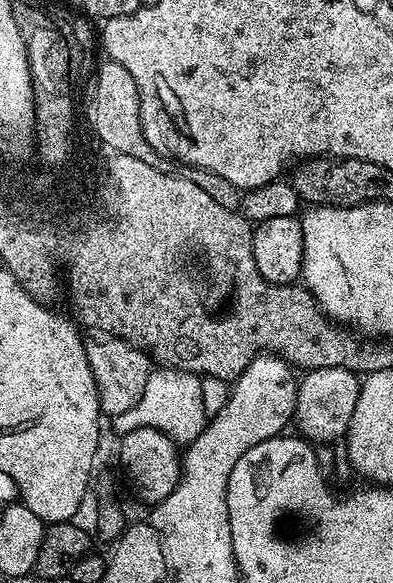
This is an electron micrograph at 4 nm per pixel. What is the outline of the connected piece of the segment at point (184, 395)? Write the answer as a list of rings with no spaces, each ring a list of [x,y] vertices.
[[[171,367],[154,369],[146,380],[144,395],[128,411],[112,417],[111,422],[118,431],[117,434],[122,436],[139,427],[153,427],[169,435],[176,443],[192,442],[200,435],[209,420],[202,399],[202,382],[202,377],[191,371]]]

